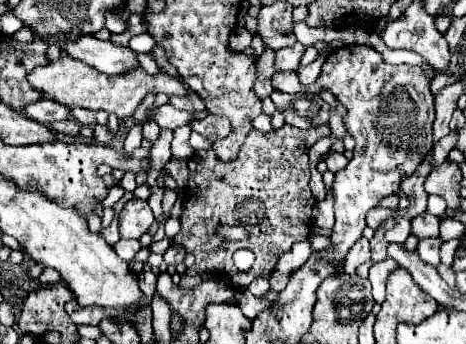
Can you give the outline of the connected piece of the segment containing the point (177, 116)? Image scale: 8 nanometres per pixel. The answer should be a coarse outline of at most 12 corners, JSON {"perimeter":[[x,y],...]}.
{"perimeter":[[171,104],[157,110],[155,122],[163,128],[191,124],[191,112],[175,110]]}

